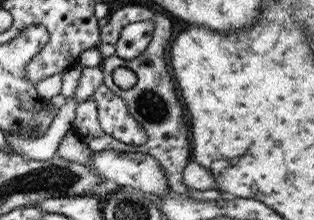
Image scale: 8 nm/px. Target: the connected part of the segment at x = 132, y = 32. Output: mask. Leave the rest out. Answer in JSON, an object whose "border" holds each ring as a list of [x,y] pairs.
{"border":[[[135,21],[121,29],[114,44],[114,55],[125,60],[137,57],[149,44],[152,35],[152,22]]]}

